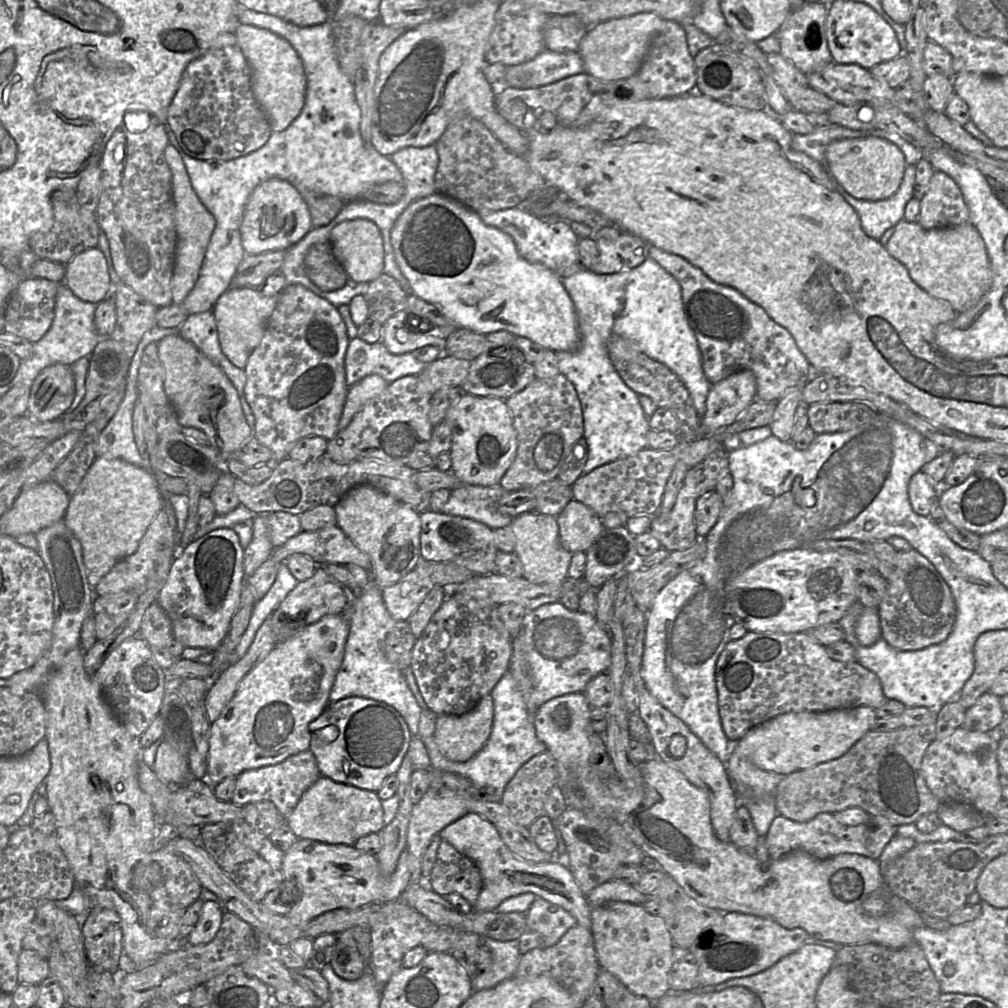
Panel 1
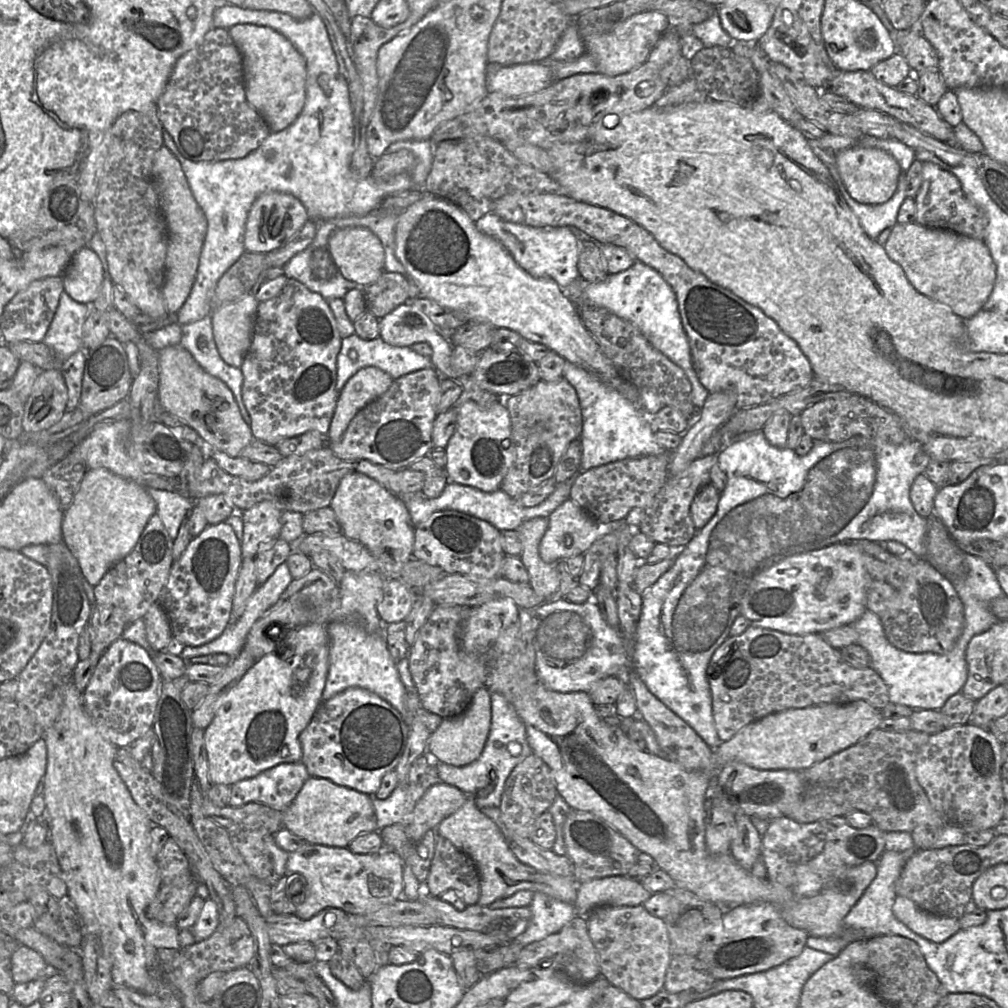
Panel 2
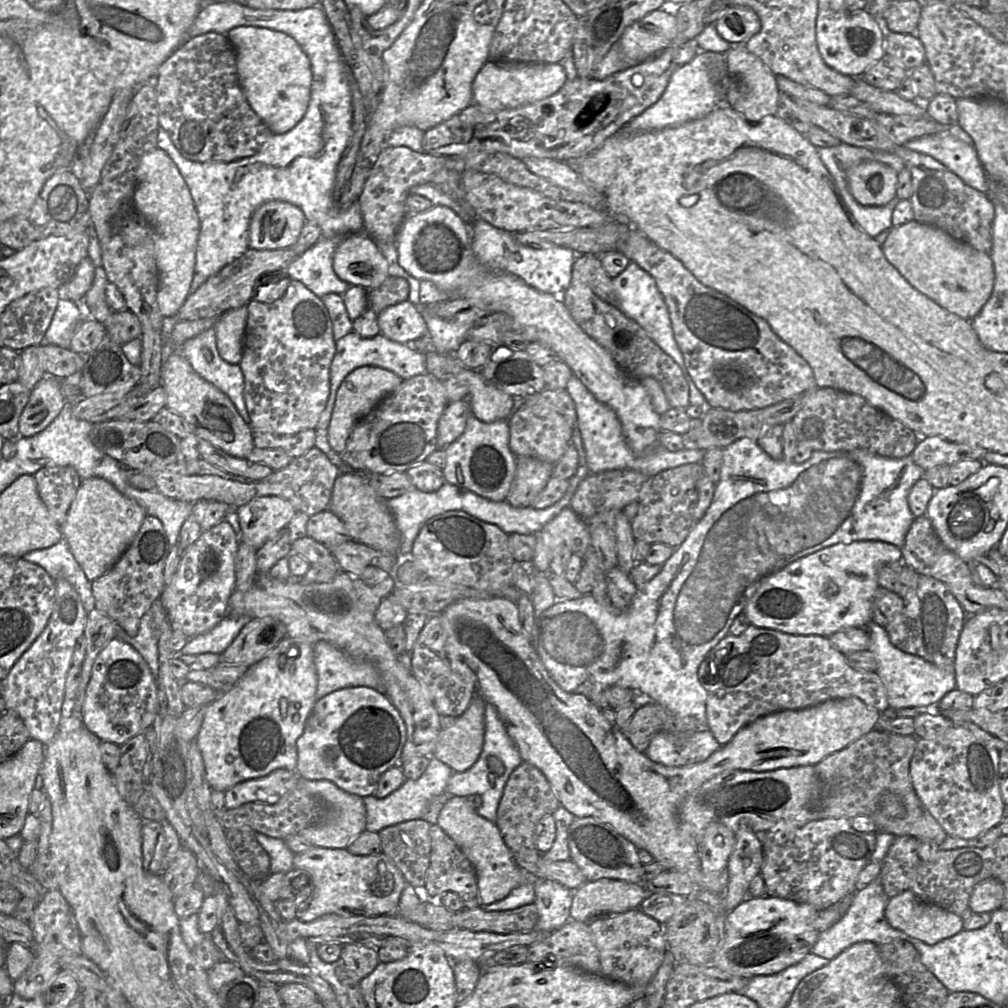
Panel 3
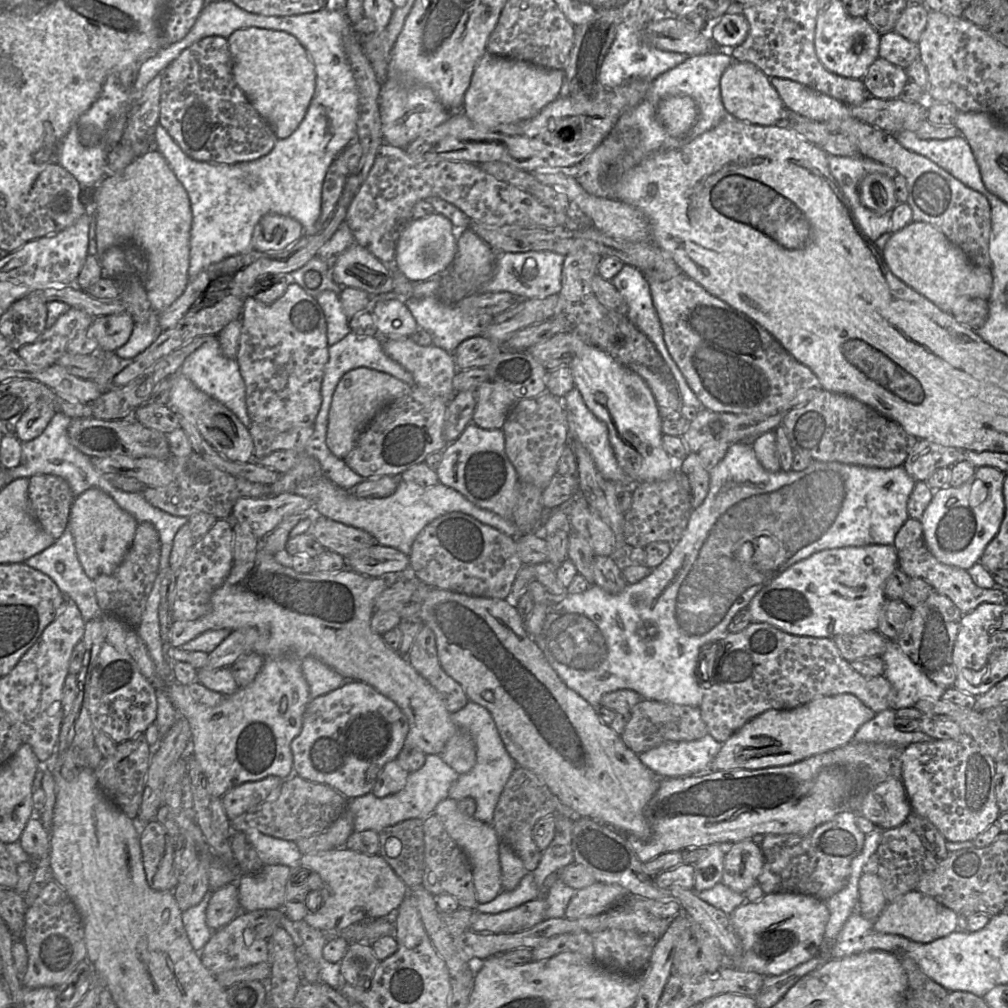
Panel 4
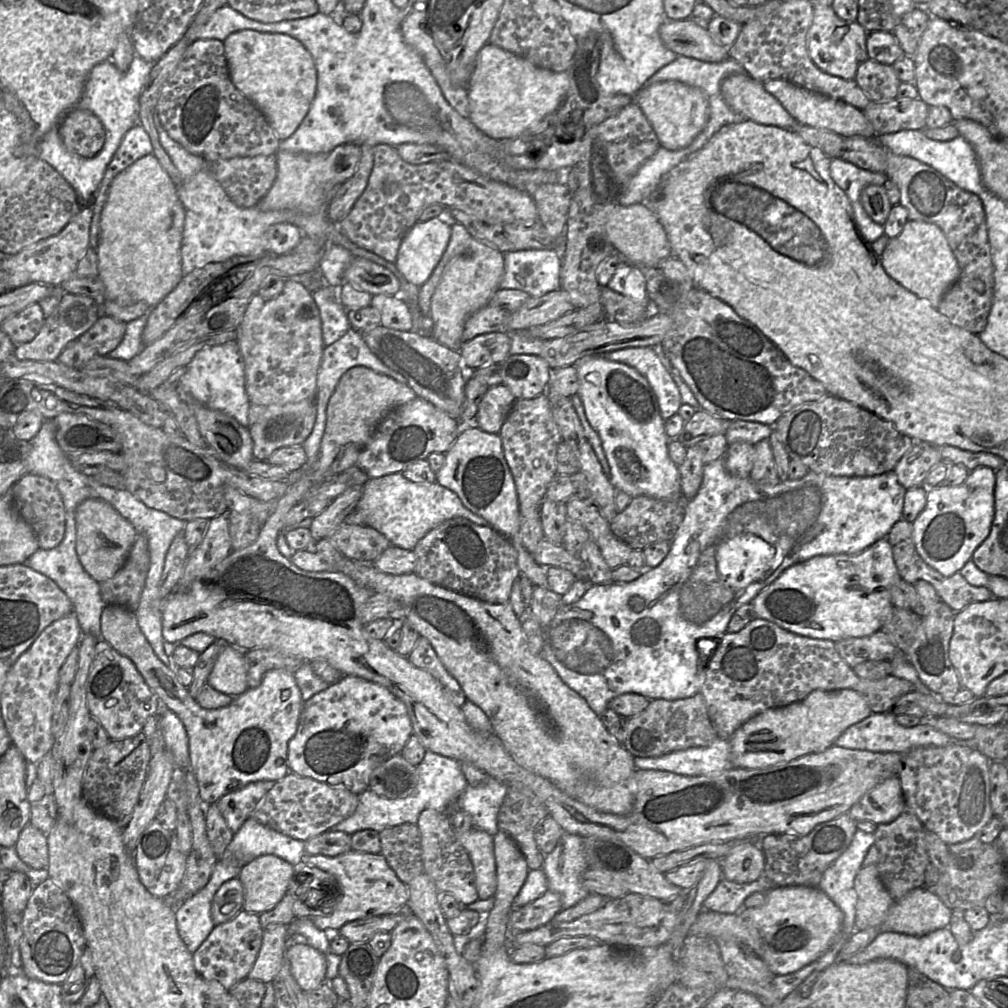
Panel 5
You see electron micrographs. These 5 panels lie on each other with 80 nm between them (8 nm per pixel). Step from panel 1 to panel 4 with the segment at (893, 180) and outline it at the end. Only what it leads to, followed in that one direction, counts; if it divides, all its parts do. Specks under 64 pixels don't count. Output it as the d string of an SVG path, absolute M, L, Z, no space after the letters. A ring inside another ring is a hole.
M868 174L859 183L859 196L864 207L884 215L897 204L892 179L878 174Z

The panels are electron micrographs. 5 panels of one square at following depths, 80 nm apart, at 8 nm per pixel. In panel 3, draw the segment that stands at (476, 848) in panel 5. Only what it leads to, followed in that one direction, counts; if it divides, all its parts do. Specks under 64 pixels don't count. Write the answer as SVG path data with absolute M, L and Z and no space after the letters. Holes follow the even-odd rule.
M449 796L437 824L452 838L473 864L478 880L480 905L489 905L506 898L516 887L539 879L518 866L495 824L480 816L465 796Z

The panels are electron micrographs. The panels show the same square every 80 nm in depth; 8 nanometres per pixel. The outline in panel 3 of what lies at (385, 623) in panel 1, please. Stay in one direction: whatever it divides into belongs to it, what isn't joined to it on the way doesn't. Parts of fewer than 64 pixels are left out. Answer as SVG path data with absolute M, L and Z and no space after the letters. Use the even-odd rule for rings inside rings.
M318 641L314 647L314 664L317 672L315 699L319 700L338 689L366 686L385 694L385 687L378 670L373 664L354 659L326 641Z

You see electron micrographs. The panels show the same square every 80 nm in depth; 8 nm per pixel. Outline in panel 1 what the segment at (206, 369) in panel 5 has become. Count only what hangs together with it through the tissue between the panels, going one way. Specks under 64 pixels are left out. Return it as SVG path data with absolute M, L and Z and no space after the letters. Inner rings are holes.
M212 310L189 315L178 327L179 335L193 343L208 359L219 366L237 390L245 419L254 435L255 418L245 395L246 374L244 369L236 367L222 352L215 317Z

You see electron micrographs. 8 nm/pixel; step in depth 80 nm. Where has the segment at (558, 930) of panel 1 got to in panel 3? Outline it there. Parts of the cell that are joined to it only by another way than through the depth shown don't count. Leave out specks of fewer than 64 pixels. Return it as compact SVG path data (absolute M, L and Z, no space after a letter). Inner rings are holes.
M534 879L538 921L534 929L547 934L554 932L570 920L574 891L557 881Z

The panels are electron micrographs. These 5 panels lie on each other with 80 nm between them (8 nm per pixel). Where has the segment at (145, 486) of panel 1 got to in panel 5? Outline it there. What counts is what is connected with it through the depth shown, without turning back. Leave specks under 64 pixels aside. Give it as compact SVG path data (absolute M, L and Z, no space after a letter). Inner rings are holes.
M87 499L76 509L76 553L85 572L98 583L113 578L124 566L137 532L109 503Z

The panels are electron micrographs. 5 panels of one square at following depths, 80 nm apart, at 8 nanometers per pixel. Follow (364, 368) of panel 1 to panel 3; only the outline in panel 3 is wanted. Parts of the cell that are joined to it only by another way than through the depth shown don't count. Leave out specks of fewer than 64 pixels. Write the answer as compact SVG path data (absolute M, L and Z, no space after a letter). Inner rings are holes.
M351 331L336 341L335 354L330 364L329 396L325 409L323 410L315 428L314 447L320 449L328 457L330 462L338 466L343 472L352 470L342 461L339 453L335 452L330 447L327 439L328 426L335 402L335 397L342 381L351 371L362 366L378 366L387 369L398 375L400 378L402 378L402 380L426 372L425 354L415 351L408 344L392 341L380 333L371 338L364 338L356 332Z

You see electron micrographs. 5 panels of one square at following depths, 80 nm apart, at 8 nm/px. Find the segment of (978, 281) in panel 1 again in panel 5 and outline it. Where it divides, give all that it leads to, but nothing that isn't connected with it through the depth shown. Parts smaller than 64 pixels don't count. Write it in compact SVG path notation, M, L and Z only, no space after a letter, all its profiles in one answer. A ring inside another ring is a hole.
M908 220L902 232L888 241L881 264L893 280L919 298L928 300L936 309L960 274L944 233L936 224L925 221Z

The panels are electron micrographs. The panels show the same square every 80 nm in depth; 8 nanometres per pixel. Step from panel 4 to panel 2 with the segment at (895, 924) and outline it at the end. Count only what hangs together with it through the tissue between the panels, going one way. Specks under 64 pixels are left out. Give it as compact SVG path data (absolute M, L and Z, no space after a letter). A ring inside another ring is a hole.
M897 895L892 911L909 929L934 943L946 941L961 929L958 919L927 912L901 895Z

